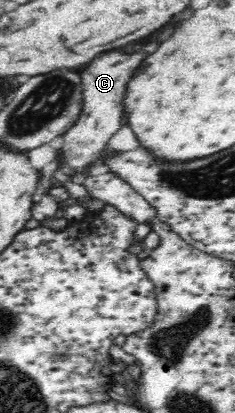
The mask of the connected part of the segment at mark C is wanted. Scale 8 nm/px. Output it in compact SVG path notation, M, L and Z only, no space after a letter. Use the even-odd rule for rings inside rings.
M113 49L97 55L93 63L81 71L83 84L83 107L77 123L63 134L64 144L59 151L62 167L76 172L88 165L108 145L111 136L119 129L120 119L125 112L125 91L141 65L143 53L127 53L125 49Z

